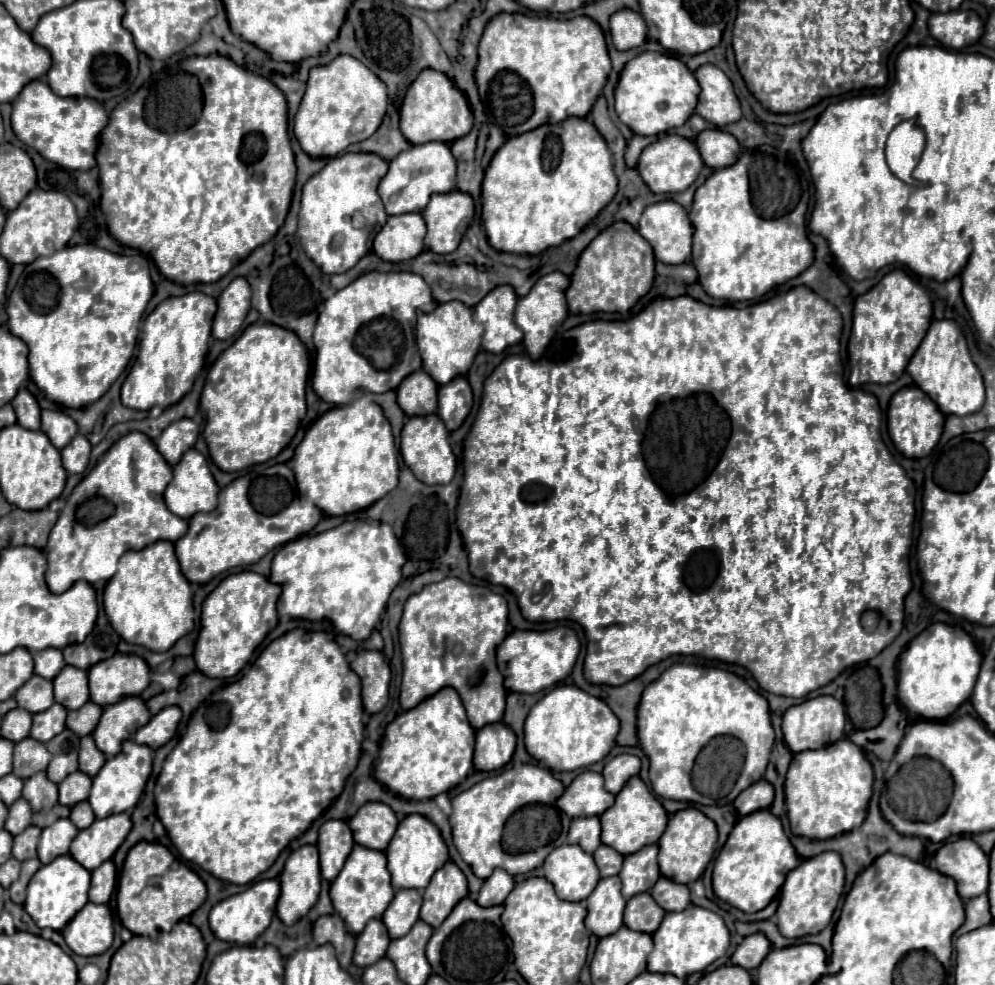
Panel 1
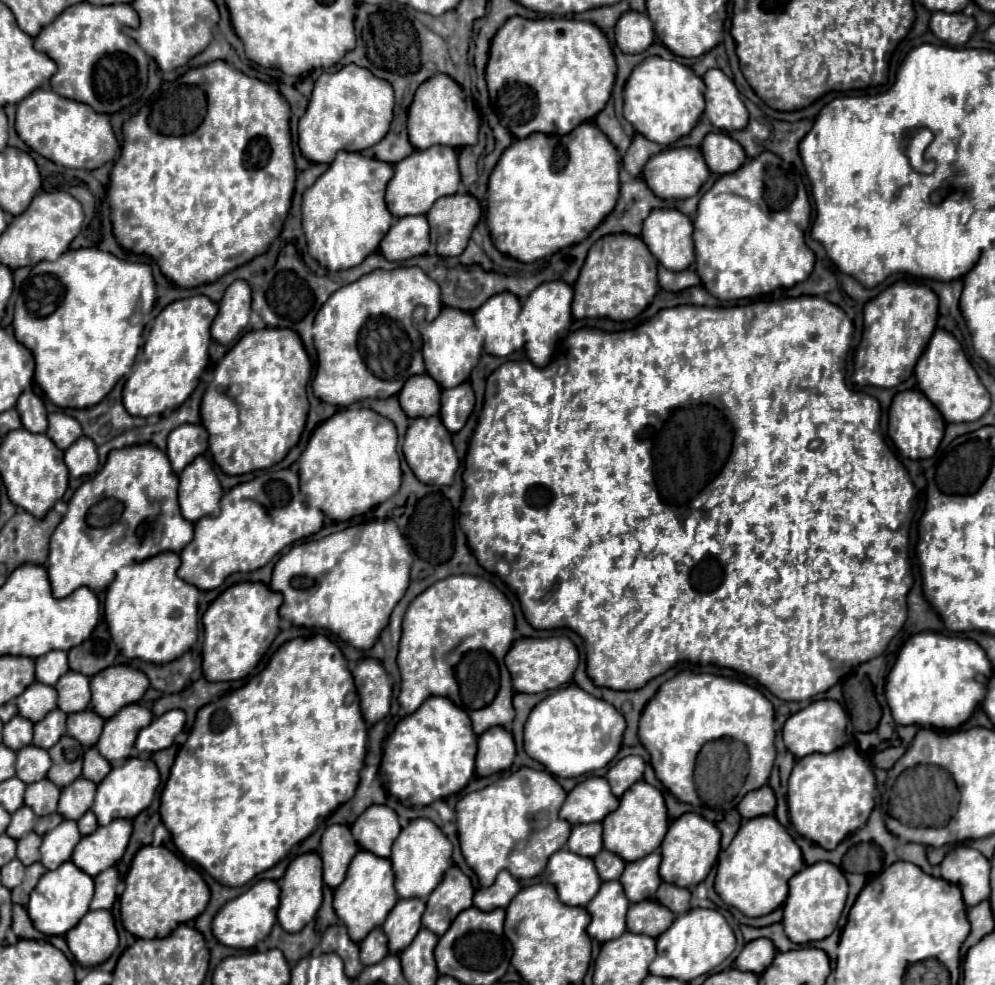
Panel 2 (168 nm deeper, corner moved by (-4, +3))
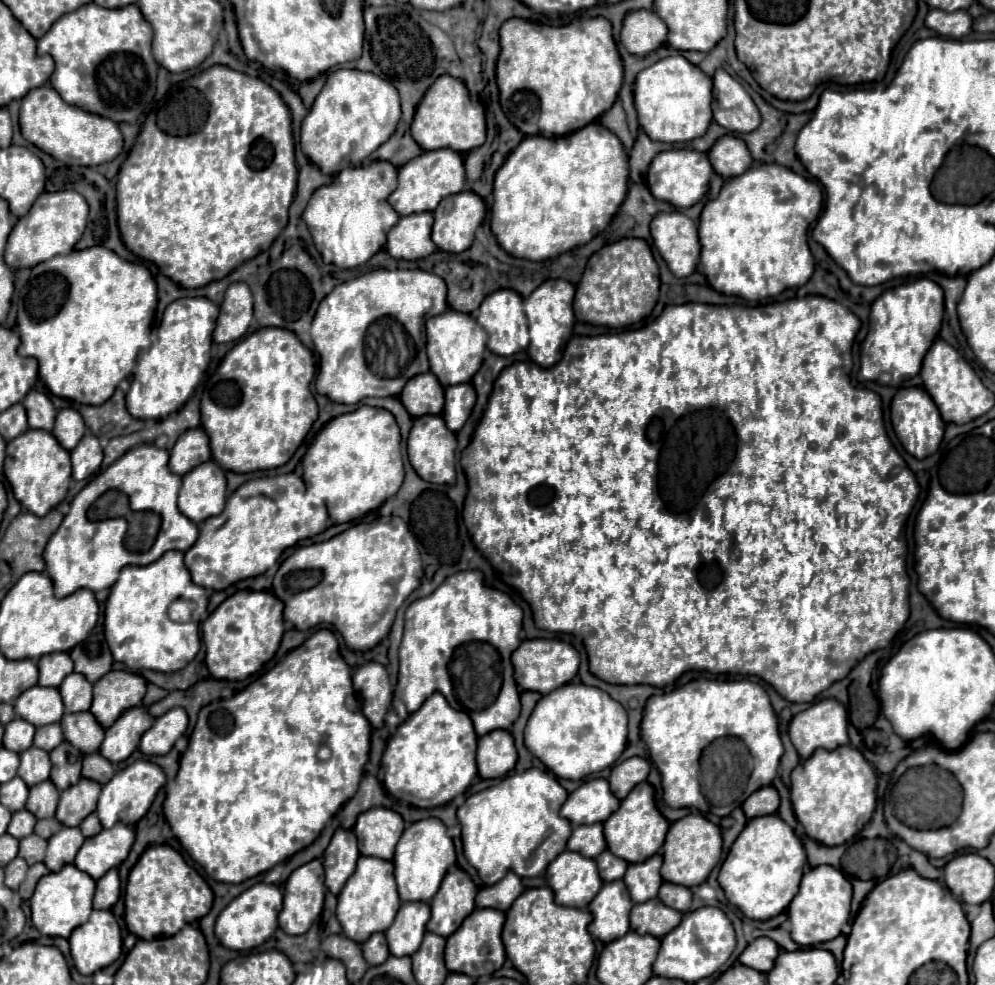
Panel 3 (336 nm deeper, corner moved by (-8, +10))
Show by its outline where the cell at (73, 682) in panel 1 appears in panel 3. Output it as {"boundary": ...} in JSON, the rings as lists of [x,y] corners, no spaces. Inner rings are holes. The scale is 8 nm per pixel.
{"boundary":[[[78,672],[66,676],[58,690],[66,712],[84,712],[92,704],[92,684],[86,680],[86,676]]]}

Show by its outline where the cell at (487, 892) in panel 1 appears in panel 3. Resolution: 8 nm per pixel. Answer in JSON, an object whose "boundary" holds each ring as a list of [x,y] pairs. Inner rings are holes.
{"boundary":[[[508,872],[498,884],[492,886],[484,886],[478,896],[476,896],[476,906],[478,908],[496,908],[506,912],[512,902],[522,894],[524,886],[520,882],[520,878],[514,872]]]}

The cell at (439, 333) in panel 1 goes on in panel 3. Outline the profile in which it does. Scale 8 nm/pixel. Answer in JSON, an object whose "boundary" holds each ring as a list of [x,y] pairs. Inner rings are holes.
{"boundary":[[[446,310],[426,322],[426,350],[430,358],[430,372],[434,372],[442,386],[470,382],[482,364],[482,352],[486,350],[486,330],[476,322],[472,314]]]}

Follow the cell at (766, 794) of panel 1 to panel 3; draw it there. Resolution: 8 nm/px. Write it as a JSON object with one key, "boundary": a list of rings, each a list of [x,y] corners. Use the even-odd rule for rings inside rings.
{"boundary":[[[766,786],[760,788],[758,792],[754,792],[754,796],[750,796],[750,800],[746,800],[746,804],[742,804],[742,810],[748,818],[756,818],[756,816],[766,816],[766,814],[774,814],[780,806],[780,796],[776,792],[774,786]]]}

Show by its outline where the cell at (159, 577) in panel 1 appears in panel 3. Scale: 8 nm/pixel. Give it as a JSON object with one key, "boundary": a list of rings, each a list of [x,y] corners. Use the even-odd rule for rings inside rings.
{"boundary":[[[174,550],[174,552],[166,552],[154,564],[126,566],[126,568],[122,568],[116,584],[110,588],[110,596],[106,600],[106,610],[104,610],[104,634],[106,634],[106,640],[108,640],[108,646],[112,650],[114,660],[124,662],[132,670],[150,668],[150,670],[158,670],[158,672],[174,672],[174,670],[184,668],[200,650],[200,640],[198,640],[198,644],[194,644],[194,630],[200,632],[200,620],[204,618],[202,614],[206,612],[208,596],[206,596],[206,588],[198,588],[198,584],[194,584],[190,580],[190,572],[186,570],[182,558],[184,558],[184,554]],[[176,598],[184,598],[184,600],[194,602],[192,620],[186,624],[172,622],[166,614],[168,604]],[[152,640],[156,642],[156,646],[150,646]]]}

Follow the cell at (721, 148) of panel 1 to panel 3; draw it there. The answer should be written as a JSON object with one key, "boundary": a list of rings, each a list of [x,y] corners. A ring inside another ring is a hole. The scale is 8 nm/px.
{"boundary":[[[724,134],[722,138],[718,138],[716,144],[708,150],[708,158],[714,170],[724,178],[740,176],[754,162],[748,152],[746,142],[732,134]]]}

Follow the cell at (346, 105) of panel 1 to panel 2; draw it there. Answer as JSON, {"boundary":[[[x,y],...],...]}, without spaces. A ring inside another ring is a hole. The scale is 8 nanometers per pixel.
{"boundary":[[[346,65],[334,73],[322,73],[314,85],[308,109],[298,123],[300,153],[312,163],[332,163],[338,151],[364,151],[376,145],[390,127],[394,91],[382,79],[374,79],[364,67]]]}

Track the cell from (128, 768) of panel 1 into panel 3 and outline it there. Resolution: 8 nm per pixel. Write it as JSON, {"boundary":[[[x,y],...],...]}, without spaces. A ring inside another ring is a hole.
{"boundary":[[[136,760],[134,764],[120,770],[110,782],[102,786],[102,794],[100,794],[98,810],[96,810],[102,826],[112,828],[116,822],[124,822],[130,826],[136,824],[148,812],[156,792],[164,786],[164,782],[166,782],[164,770],[150,760]]]}

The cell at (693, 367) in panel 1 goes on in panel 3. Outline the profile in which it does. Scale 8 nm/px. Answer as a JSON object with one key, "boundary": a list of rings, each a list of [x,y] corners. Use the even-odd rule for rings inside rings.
{"boundary":[[[806,296],[784,302],[772,302],[764,306],[708,306],[708,304],[682,304],[668,306],[664,312],[644,328],[616,332],[616,334],[600,334],[600,336],[574,336],[566,346],[566,352],[554,368],[538,368],[538,364],[530,362],[514,362],[506,366],[496,378],[494,390],[488,400],[488,408],[474,432],[468,448],[462,452],[462,468],[468,478],[468,494],[464,504],[464,524],[472,536],[476,548],[488,558],[488,562],[500,572],[502,580],[516,590],[520,590],[522,598],[530,604],[534,614],[534,624],[542,630],[550,632],[570,632],[582,634],[584,646],[590,658],[590,672],[606,680],[608,684],[650,684],[650,686],[666,686],[674,682],[686,670],[708,670],[714,674],[752,674],[760,676],[764,682],[776,688],[776,692],[788,702],[812,702],[816,694],[826,690],[830,684],[848,676],[848,672],[870,652],[886,648],[896,632],[904,626],[910,614],[909,577],[906,572],[907,543],[905,527],[907,520],[918,498],[918,482],[912,470],[906,466],[902,456],[890,444],[884,424],[882,424],[882,402],[880,396],[872,390],[858,388],[850,384],[852,370],[852,342],[860,328],[860,320],[850,312],[850,308],[826,298],[826,296]]]}

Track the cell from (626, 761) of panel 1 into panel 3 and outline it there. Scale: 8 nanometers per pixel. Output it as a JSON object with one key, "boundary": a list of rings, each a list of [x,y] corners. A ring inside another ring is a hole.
{"boundary":[[[634,756],[634,758],[628,758],[624,760],[622,764],[614,766],[612,768],[612,774],[610,774],[610,790],[614,792],[616,798],[626,798],[628,792],[644,782],[648,778],[648,772],[650,772],[650,764],[648,760],[640,758],[640,756]]]}

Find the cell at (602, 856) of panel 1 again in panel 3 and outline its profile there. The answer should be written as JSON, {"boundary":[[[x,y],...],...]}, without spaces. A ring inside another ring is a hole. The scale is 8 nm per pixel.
{"boundary":[[[604,850],[598,858],[596,858],[596,864],[598,864],[598,870],[600,870],[600,876],[604,882],[612,882],[612,880],[618,880],[624,876],[626,868],[628,868],[628,862],[614,856],[610,850]]]}

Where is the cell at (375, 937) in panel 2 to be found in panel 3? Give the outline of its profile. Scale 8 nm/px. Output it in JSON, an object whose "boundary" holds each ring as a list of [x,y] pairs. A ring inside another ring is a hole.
{"boundary":[[[376,932],[372,934],[364,944],[362,944],[362,952],[364,952],[364,958],[370,966],[378,966],[382,964],[388,956],[390,956],[390,950],[388,950],[388,944],[386,944],[386,938],[382,932]]]}

